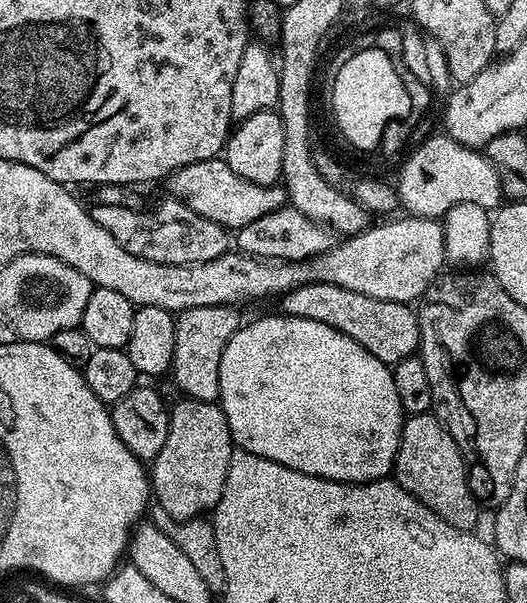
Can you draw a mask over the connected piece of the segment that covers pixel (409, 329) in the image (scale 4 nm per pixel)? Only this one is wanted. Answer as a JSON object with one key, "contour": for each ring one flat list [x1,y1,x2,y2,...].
{"contour":[[328,282,296,286,283,294,280,304,281,315,324,322,324,326,332,326,332,330,348,334,348,338,352,338,352,342,360,342,368,354,391,366,415,355,422,342,418,313,410,304,368,298,368,294,356,294,356,290,344,290,344,286,332,286]]}

